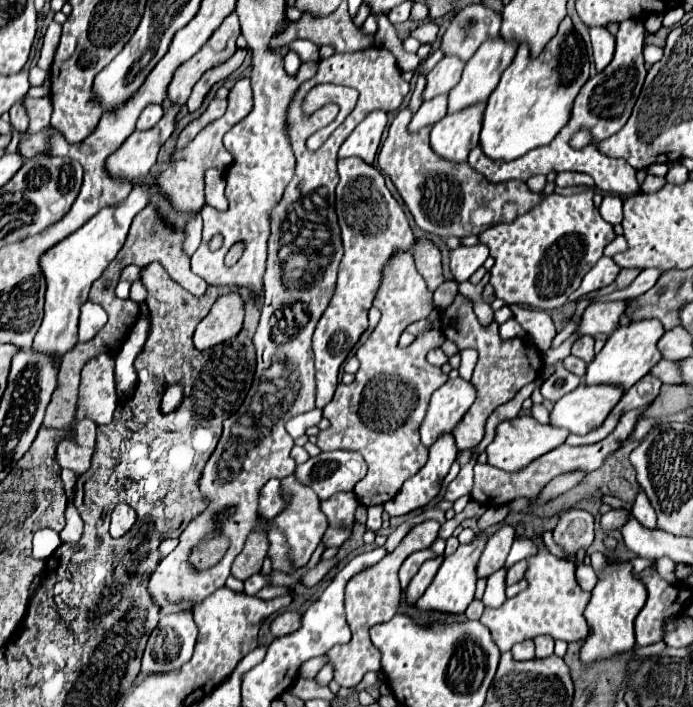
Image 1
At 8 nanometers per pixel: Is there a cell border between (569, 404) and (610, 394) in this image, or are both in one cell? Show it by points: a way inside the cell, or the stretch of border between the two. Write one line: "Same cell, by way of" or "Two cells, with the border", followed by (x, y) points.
Same cell, by way of (590, 412)

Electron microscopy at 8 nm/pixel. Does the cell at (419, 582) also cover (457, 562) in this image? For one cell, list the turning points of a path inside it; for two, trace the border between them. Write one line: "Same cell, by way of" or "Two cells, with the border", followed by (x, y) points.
Two cells, with the border (415, 604), (434, 580), (445, 556)

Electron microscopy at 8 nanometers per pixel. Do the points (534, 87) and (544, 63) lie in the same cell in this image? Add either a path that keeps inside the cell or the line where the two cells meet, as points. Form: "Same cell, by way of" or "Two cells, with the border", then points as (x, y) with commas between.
Same cell, by way of (538, 75)

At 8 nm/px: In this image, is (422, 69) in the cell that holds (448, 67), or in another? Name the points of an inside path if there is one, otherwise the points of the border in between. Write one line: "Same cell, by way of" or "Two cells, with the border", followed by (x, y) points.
Two cells, with the border (426, 76), (442, 60), (442, 57), (445, 56)

